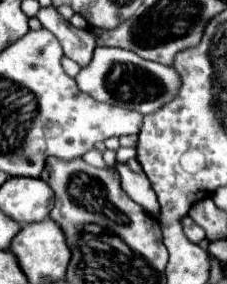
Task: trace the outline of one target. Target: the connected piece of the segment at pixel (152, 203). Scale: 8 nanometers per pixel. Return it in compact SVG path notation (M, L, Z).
M117 163L115 169L119 171L121 177L121 187L123 191L135 201L139 203L151 217L159 217L159 203L157 203L157 195L149 185L149 179L143 173L133 173L127 165Z

